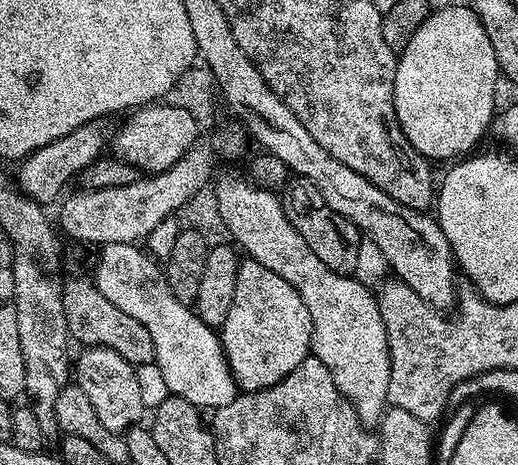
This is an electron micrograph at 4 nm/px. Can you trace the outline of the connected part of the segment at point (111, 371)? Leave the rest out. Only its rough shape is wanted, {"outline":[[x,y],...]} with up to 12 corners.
{"outline":[[82,349],[73,380],[108,430],[145,415],[136,365],[117,350]]}

